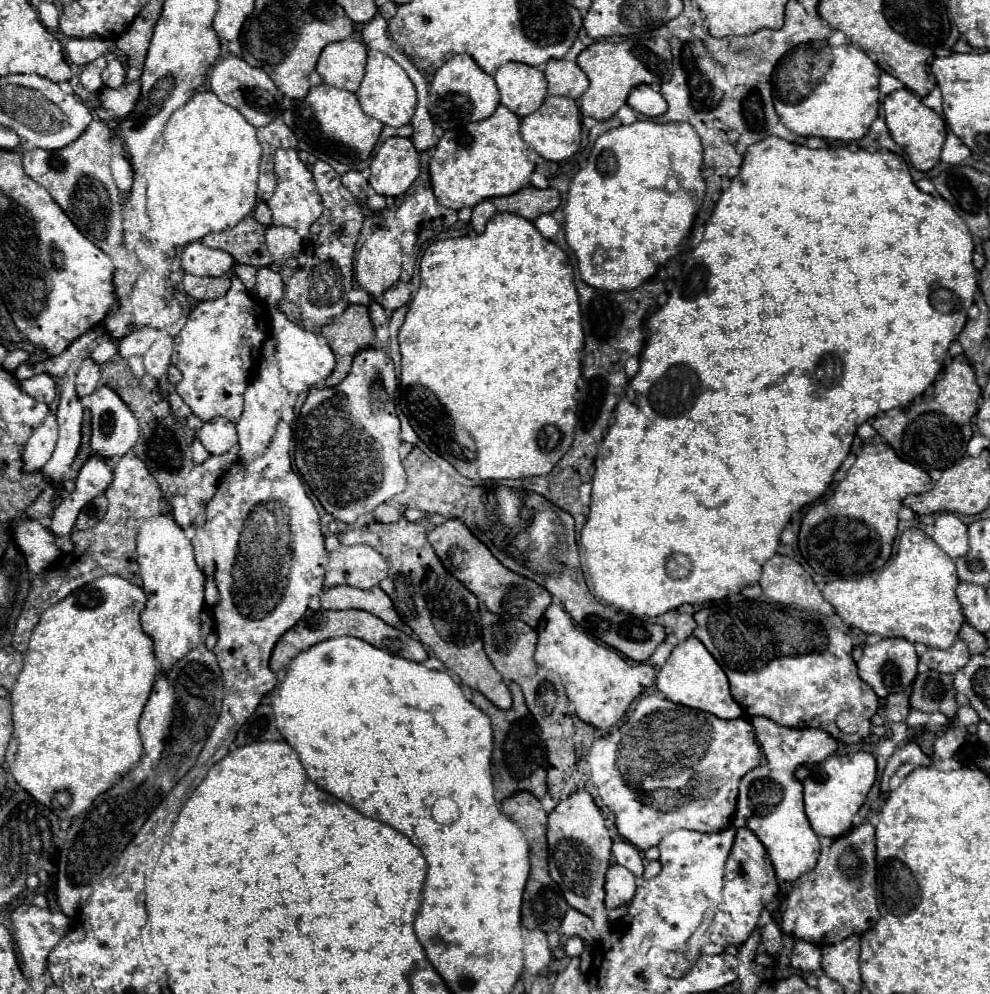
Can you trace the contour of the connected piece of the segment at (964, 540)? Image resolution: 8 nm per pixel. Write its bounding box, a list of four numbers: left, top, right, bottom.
[933,512,969,558]

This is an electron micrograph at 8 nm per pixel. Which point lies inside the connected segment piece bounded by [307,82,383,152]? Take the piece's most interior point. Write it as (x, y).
(338, 111)

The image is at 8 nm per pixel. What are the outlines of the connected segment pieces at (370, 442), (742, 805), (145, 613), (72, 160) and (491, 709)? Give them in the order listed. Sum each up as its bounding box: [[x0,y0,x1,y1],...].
[[293,346,407,526],[733,716,837,882],[137,516,203,674],[23,120,127,268],[471,682,547,800]]

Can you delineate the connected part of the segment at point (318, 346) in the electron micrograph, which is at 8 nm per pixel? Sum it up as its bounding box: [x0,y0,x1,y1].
[273,312,335,394]

